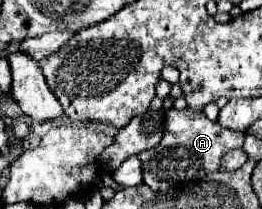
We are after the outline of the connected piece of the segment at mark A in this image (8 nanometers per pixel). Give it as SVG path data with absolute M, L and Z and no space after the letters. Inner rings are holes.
M167 109L165 113L165 129L163 139L153 149L139 153L139 161L143 167L143 183L153 191L167 191L171 187L181 187L191 181L203 179L211 171L219 171L221 159L231 149L241 149L245 141L245 133L225 129L219 123L209 121L203 113L195 113L191 109Z

